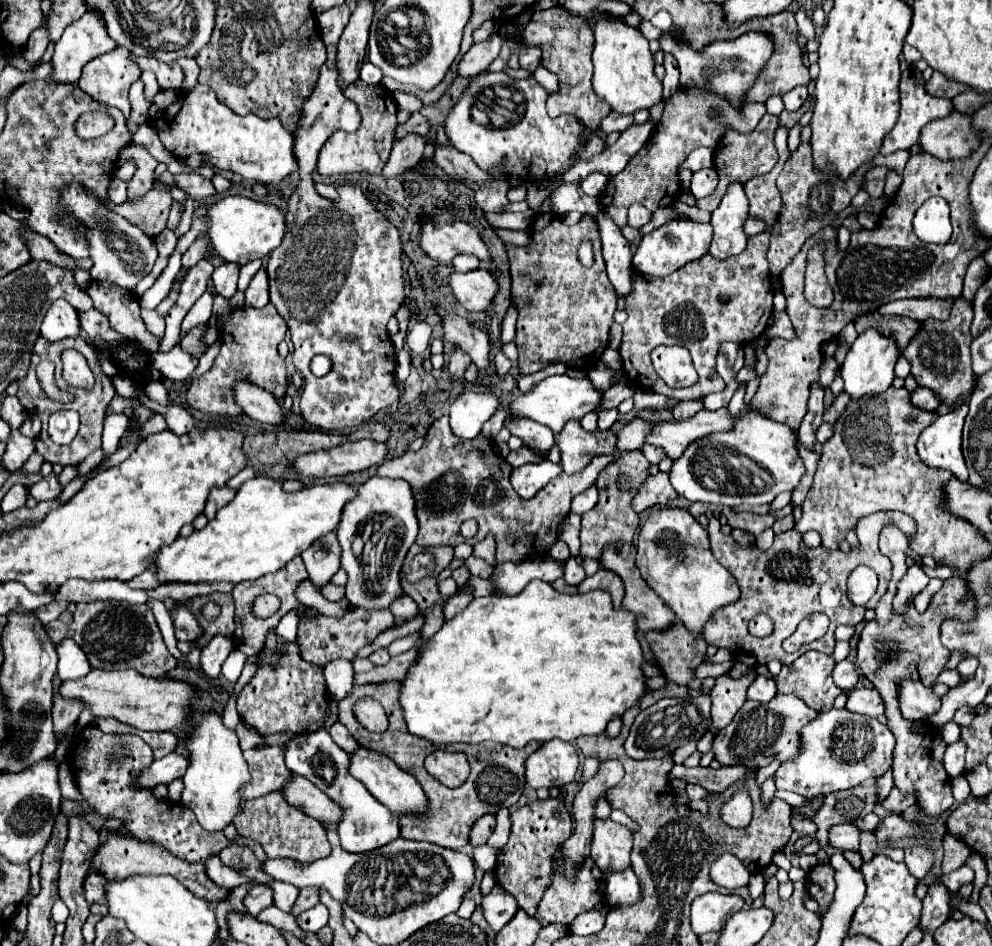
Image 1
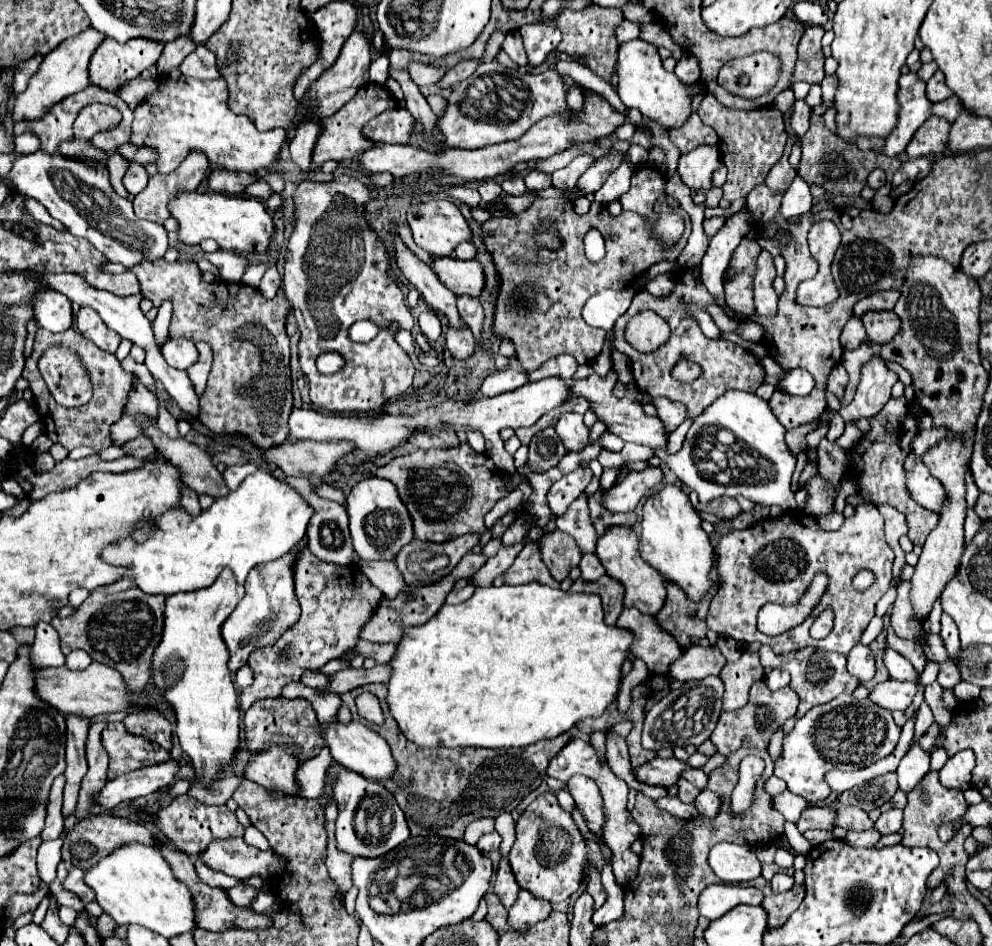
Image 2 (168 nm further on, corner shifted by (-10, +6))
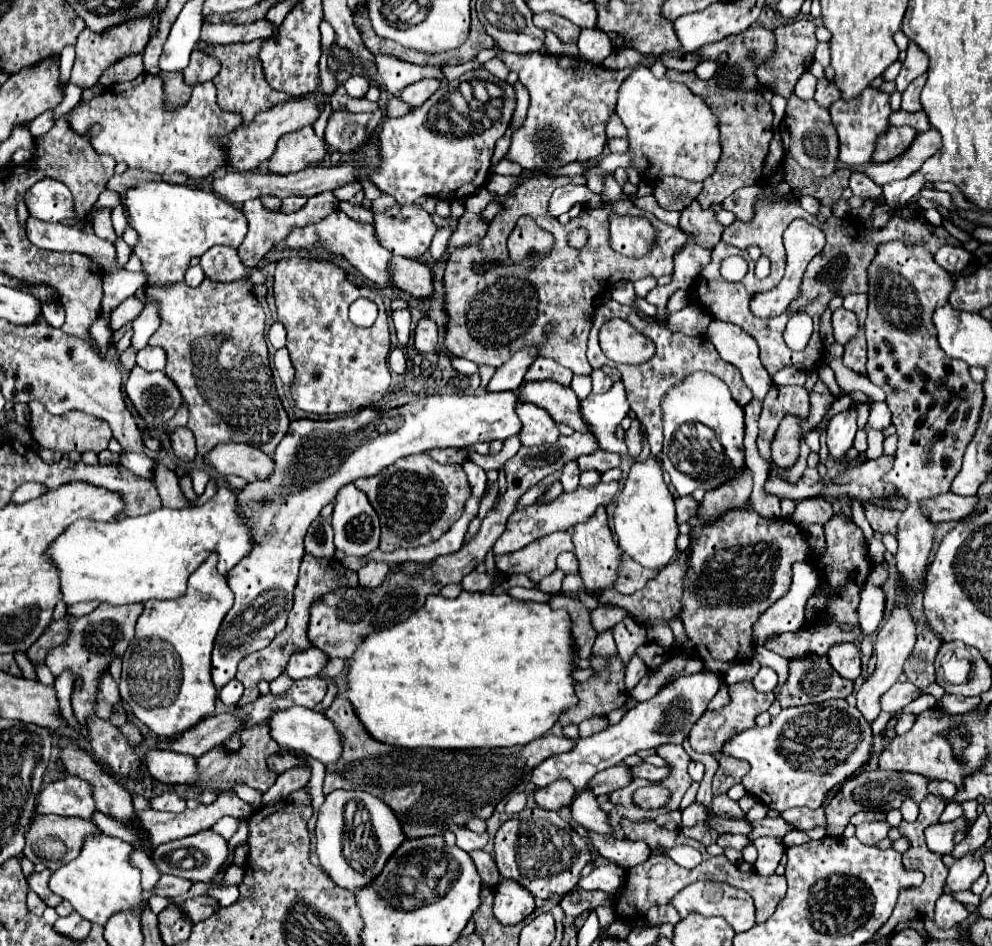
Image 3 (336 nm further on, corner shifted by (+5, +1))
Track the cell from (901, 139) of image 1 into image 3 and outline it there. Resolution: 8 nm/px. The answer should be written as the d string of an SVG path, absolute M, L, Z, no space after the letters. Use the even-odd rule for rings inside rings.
M878 88L864 90L862 96L856 98L854 102L842 102L842 100L834 102L830 106L830 116L832 116L832 122L840 136L840 160L850 166L872 162L872 154L876 150L876 142L878 142L880 134L888 132L888 128L890 128L888 126L890 114L892 114L890 94L886 94Z

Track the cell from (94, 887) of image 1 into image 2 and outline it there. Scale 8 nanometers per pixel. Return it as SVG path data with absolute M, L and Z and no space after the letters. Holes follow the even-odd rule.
M71 867L65 881L63 881L63 889L75 893L83 903L89 903L95 899L95 895L91 893L91 889L87 889L87 885L83 885L83 869L79 867Z

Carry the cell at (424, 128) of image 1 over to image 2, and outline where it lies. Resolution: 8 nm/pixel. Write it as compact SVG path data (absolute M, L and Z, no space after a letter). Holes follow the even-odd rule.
M391 109L373 117L363 125L363 135L375 145L407 143L413 133L415 119L407 109Z

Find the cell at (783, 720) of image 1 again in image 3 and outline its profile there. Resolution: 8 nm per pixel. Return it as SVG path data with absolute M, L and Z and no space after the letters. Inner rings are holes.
M744 680L744 682L738 682L738 684L732 684L730 686L730 704L722 710L706 710L702 714L702 718L694 724L694 728L690 730L690 746L696 750L696 752L706 752L706 754L720 754L720 746L724 742L728 742L728 738L732 738L732 734L738 734L740 730L748 730L754 726L754 720L760 712L766 712L770 708L770 704L774 702L774 692L768 692L768 694L760 694L754 690L752 682L750 680Z

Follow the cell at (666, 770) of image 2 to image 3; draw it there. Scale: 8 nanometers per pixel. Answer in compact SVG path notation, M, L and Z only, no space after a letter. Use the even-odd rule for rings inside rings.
M618 764L618 766L606 768L604 772L598 772L592 778L590 786L592 786L592 792L596 796L600 796L600 794L610 794L612 790L618 790L618 788L628 786L628 780L634 780L632 768L626 766L626 764Z

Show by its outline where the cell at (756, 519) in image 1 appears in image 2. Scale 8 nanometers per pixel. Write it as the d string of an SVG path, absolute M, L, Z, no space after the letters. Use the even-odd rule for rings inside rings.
M719 497L715 501L709 501L709 505L705 503L697 503L695 505L697 511L707 511L707 513L713 513L717 517L735 517L735 513L739 513L739 503L735 499L729 499L729 497Z

